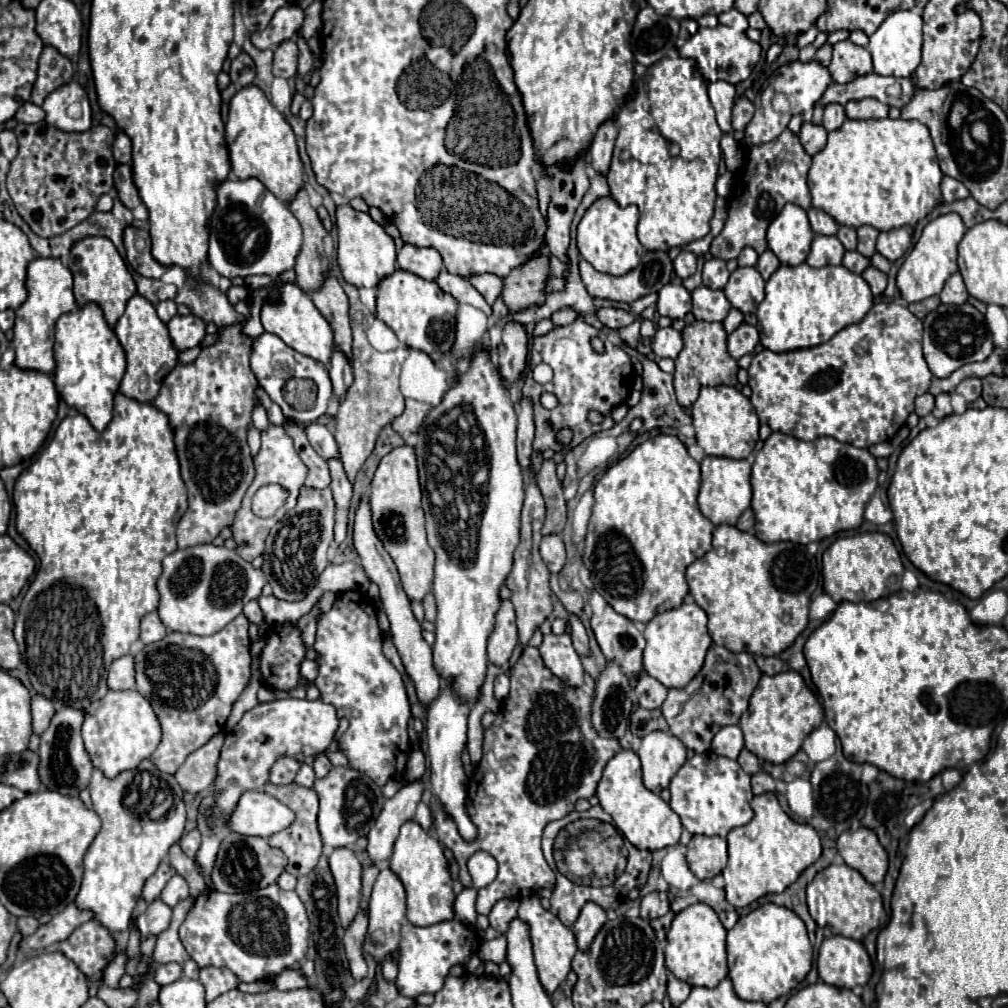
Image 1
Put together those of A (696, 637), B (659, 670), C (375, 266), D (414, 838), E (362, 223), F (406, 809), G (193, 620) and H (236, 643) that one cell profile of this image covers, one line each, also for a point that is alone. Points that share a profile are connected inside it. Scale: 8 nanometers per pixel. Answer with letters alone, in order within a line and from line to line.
A B
C E
D
F
G
H

